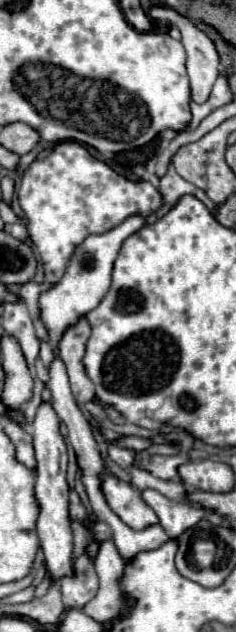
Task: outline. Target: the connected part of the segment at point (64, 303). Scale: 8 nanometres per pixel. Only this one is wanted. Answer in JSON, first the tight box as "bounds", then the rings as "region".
{"bounds":[39,215,145,349],"region":[[[139,215],[129,217],[127,221],[123,221],[121,225],[117,225],[115,229],[101,233],[101,235],[89,235],[81,247],[77,247],[63,279],[49,291],[41,293],[39,305],[41,305],[41,319],[49,329],[51,335],[51,345],[53,349],[57,349],[57,341],[61,339],[65,327],[73,325],[81,315],[89,313],[93,307],[97,307],[97,303],[101,301],[101,297],[107,293],[109,285],[111,285],[111,269],[113,269],[113,261],[123,245],[123,241],[127,237],[131,237],[135,231],[139,231],[145,225],[145,219],[141,219]]]}

